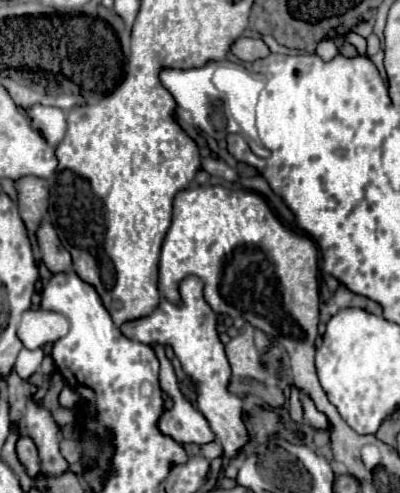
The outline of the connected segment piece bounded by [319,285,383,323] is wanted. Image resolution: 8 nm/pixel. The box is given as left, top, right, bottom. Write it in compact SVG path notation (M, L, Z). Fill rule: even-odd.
M341 285L341 287L333 293L333 297L331 297L327 303L321 305L321 309L319 309L319 319L321 319L323 323L327 323L329 317L333 317L333 313L337 313L339 309L345 309L345 307L361 307L361 309L365 309L365 311L369 311L369 313L383 315L383 309L381 309L379 303L375 303L375 301L363 297L363 295L357 295L357 293L349 291L345 285Z

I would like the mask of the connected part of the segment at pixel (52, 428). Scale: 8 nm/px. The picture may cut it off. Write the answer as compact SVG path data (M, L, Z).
M29 399L29 409L25 415L25 427L33 443L37 445L39 463L41 469L49 475L63 475L69 471L69 463L61 457L59 443L61 443L61 429L55 423L51 411L37 405L33 399Z

